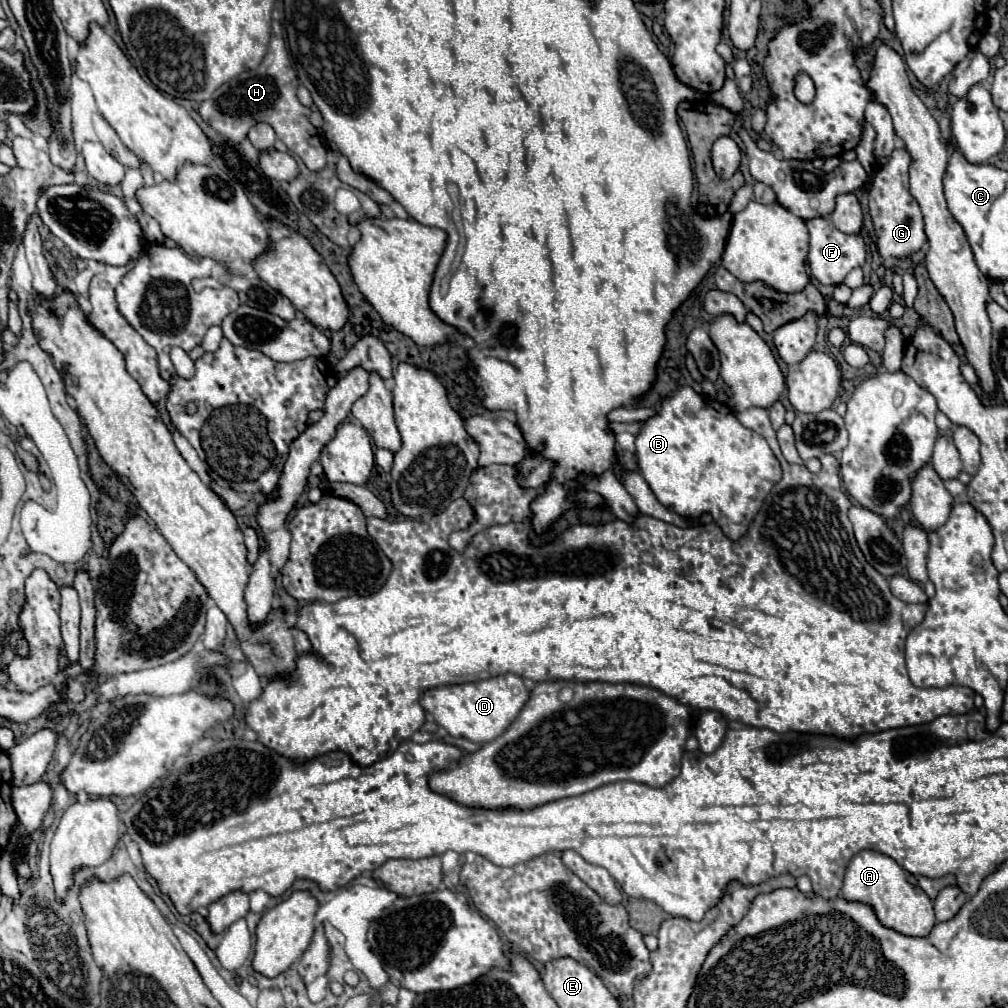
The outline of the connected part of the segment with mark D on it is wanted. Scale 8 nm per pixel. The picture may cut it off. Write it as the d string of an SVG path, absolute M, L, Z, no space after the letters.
M503 674L481 682L453 684L427 690L421 698L421 706L433 714L435 722L443 726L449 736L487 744L507 730L507 726L517 718L519 710L525 706L527 698L529 690L525 688L523 678L517 674Z

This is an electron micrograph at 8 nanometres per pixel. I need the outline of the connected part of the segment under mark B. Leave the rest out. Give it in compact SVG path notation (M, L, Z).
M681 386L673 396L663 400L661 410L653 418L643 422L639 434L635 436L635 456L643 478L667 510L685 518L709 512L731 540L739 540L747 532L767 492L781 478L781 466L765 438L745 428L727 404L705 398L691 386Z

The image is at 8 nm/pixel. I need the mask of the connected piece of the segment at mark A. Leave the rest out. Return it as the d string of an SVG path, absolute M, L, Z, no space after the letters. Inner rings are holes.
M861 850L851 858L845 872L841 896L873 906L883 926L893 928L905 936L927 936L937 922L931 898L927 898L919 886L913 886L907 880L907 872L893 858L877 850Z

